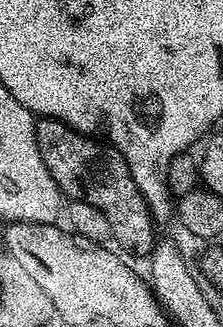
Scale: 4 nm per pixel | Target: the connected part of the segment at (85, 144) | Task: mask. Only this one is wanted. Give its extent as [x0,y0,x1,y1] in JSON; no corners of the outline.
[35,117,159,254]

